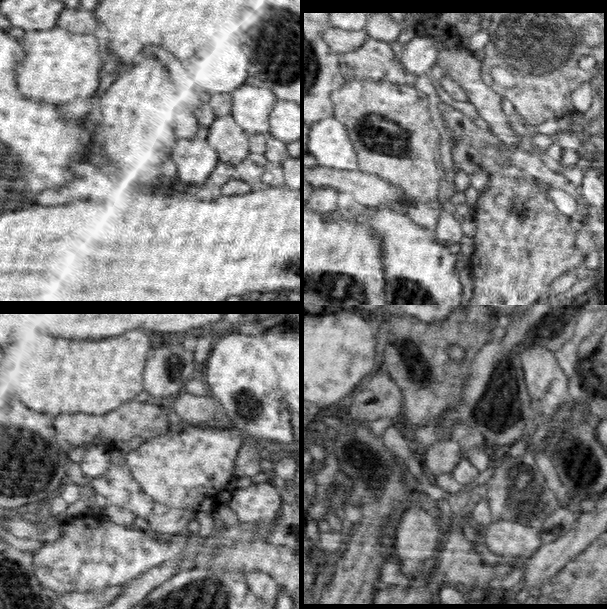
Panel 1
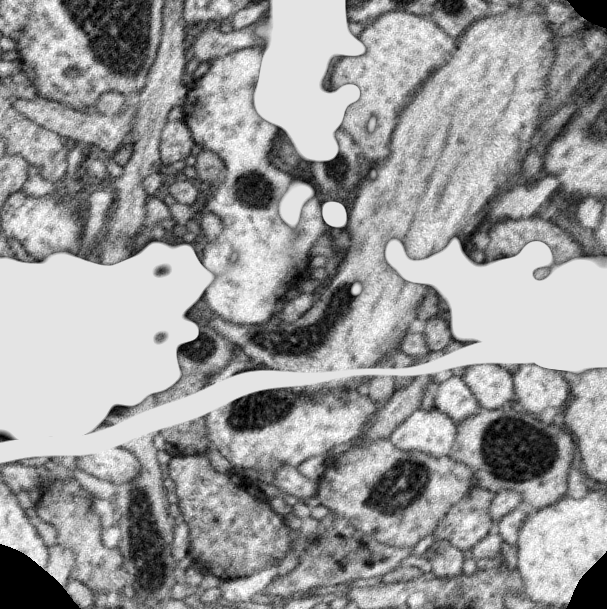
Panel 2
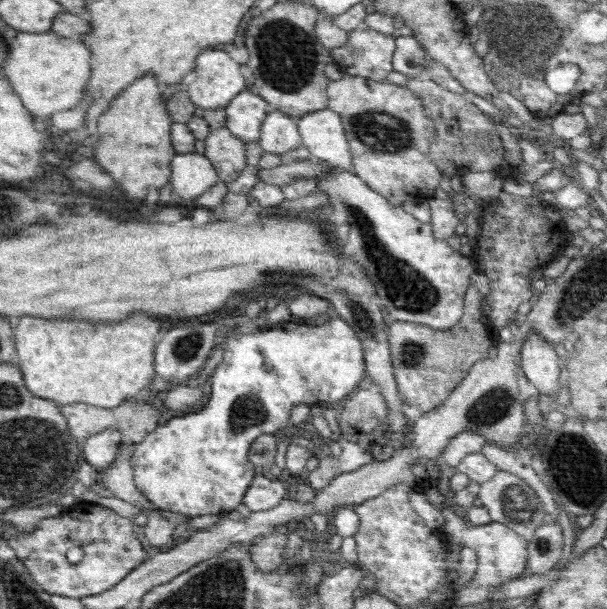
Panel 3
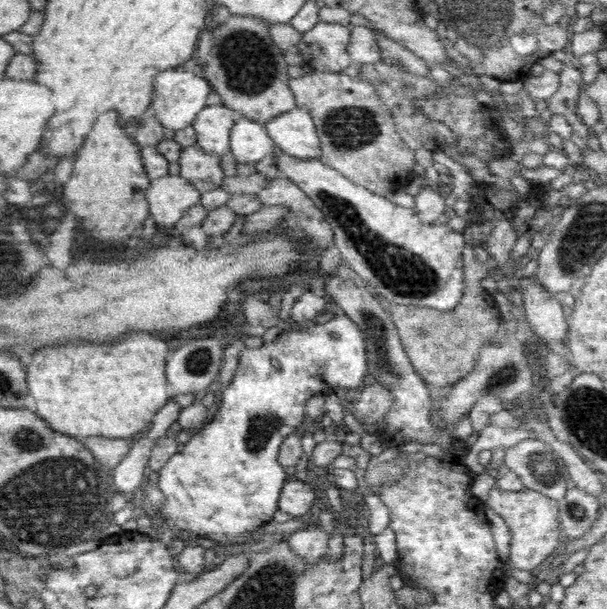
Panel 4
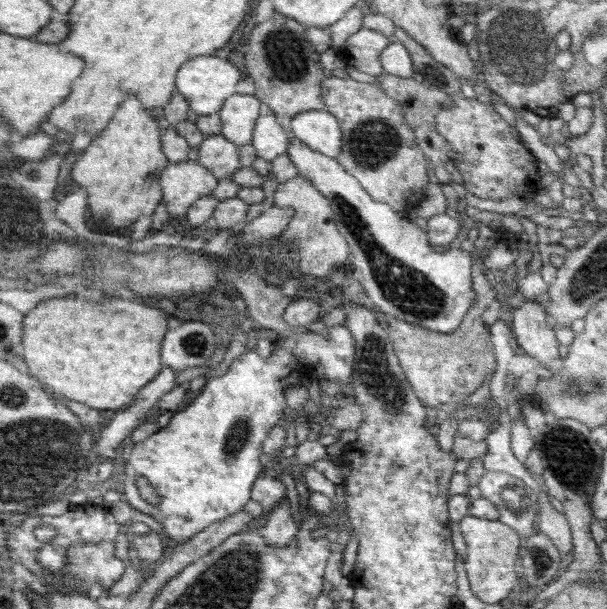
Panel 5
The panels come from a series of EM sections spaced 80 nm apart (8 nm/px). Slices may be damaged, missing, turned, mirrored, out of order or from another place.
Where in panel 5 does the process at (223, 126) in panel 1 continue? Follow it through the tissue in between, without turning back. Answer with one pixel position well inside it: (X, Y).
(220, 155)

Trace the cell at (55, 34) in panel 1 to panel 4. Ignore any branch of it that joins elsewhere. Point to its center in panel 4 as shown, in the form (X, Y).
(10, 115)

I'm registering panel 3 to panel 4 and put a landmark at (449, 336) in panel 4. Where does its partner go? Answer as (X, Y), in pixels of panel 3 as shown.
(442, 358)

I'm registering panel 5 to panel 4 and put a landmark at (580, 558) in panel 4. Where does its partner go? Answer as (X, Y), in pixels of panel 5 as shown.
(538, 598)

